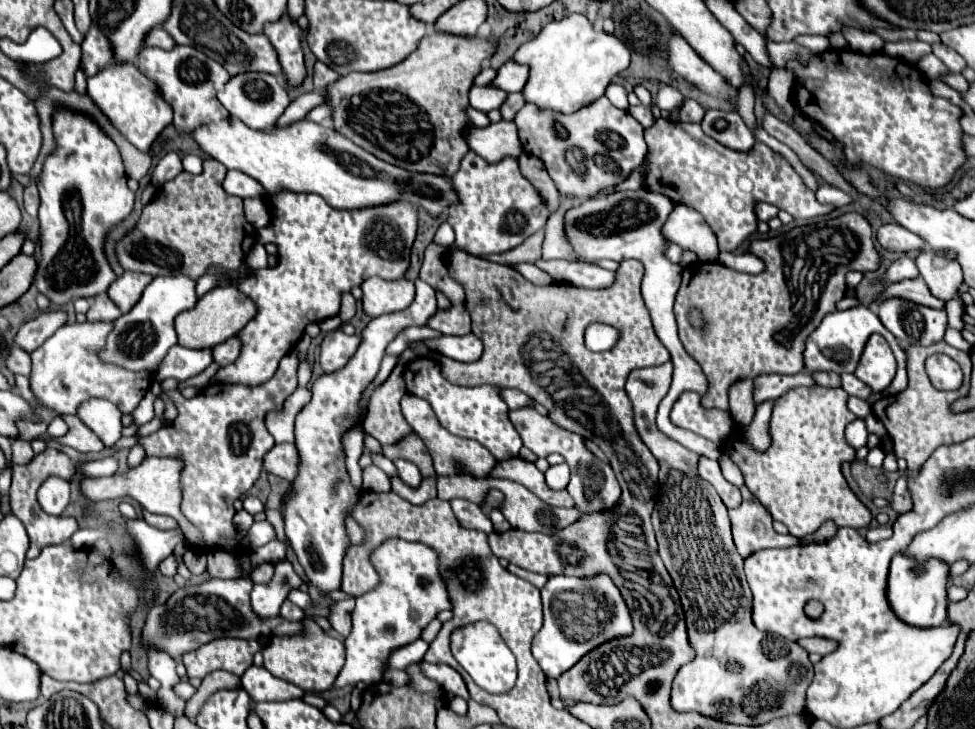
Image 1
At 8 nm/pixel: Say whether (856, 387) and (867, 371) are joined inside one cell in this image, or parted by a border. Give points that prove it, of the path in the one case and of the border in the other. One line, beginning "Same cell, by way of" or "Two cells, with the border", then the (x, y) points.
Two cells, with the border (854, 374), (858, 379), (860, 379), (860, 381), (866, 383), (866, 385), (872, 390), (872, 394), (868, 402)

